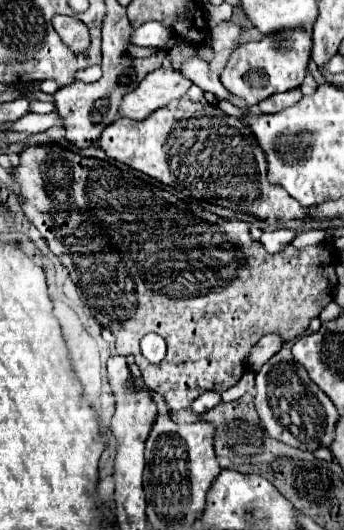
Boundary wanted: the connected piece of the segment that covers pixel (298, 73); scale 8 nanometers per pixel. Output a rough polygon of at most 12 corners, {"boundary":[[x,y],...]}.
{"boundary":[[310,33],[266,35],[232,51],[220,81],[254,107],[302,83]]}

